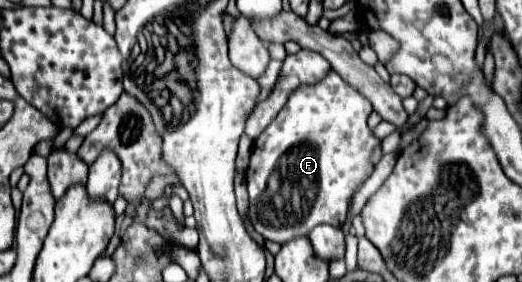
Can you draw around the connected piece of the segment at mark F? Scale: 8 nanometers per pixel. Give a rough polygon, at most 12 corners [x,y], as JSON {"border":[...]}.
{"border":[[335,71],[255,141],[267,241],[343,227],[373,173],[371,103]]}

